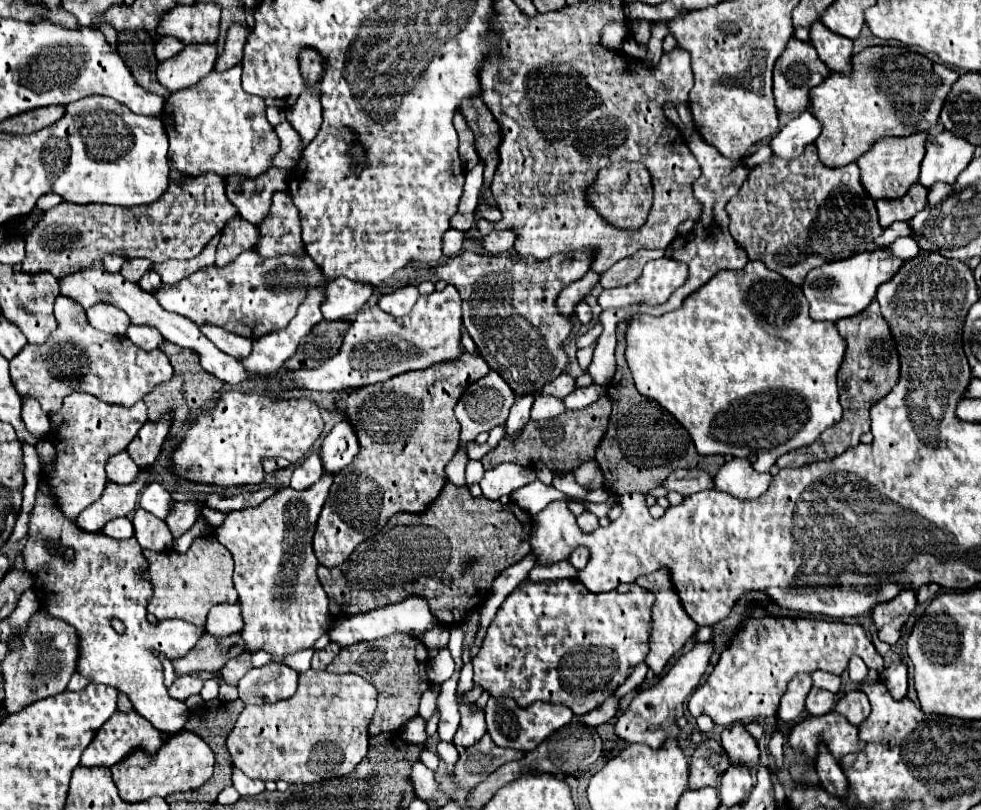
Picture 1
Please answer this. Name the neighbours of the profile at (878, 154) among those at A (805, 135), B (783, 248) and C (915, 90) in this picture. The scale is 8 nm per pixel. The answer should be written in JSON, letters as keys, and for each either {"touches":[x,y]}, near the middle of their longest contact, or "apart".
{"A":"apart","B":{"touches":[862,183]},"C":{"touches":[890,136]}}

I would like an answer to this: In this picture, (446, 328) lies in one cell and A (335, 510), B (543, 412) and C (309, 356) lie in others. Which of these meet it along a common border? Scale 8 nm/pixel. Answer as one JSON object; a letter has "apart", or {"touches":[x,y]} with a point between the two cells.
{"A":{"touches":[401,373]},"B":"apart","C":{"touches":[327,359]}}

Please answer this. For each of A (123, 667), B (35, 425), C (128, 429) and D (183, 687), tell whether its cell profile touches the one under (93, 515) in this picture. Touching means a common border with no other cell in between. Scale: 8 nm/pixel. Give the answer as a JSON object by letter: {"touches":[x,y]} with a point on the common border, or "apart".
{"A":{"touches":[85,530]},"B":"apart","C":{"touches":[92,503]},"D":"apart"}

